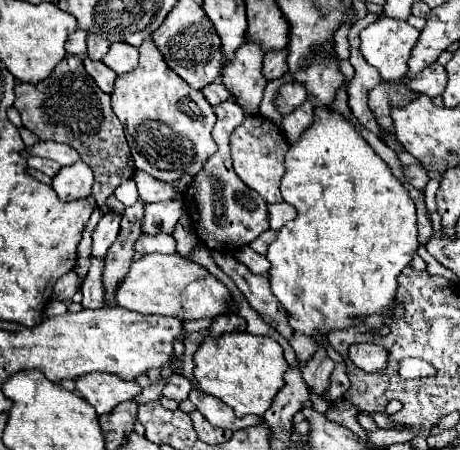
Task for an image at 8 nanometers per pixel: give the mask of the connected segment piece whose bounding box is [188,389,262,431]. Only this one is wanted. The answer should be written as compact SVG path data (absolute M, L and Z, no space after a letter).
M192 389L189 397L190 401L196 405L196 409L214 425L214 427L222 427L222 429L246 429L250 425L258 425L262 419L256 415L246 415L246 417L234 417L234 411L230 411L230 407L226 407L226 403L222 403L220 399L214 399L198 389Z

